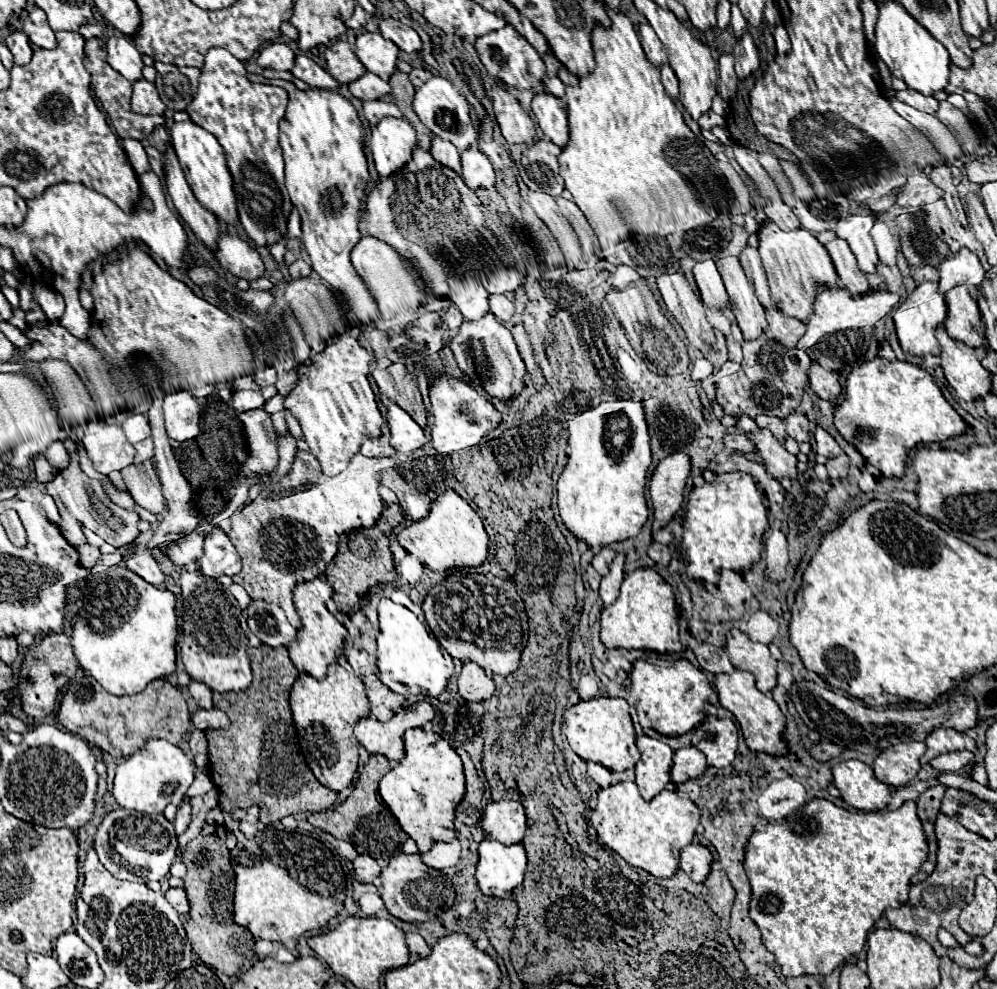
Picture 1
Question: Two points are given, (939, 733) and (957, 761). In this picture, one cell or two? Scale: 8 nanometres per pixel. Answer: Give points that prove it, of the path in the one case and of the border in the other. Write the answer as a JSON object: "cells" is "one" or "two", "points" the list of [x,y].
{"cells":"two","points":[[930,763],[934,758],[937,758],[942,754],[947,754],[948,752],[967,750],[975,753]]}

